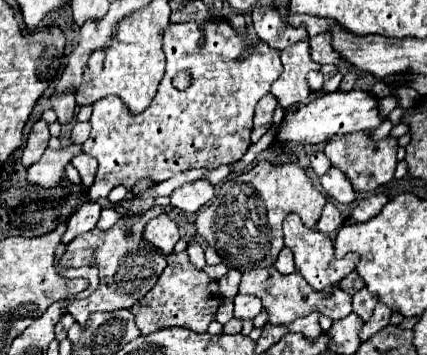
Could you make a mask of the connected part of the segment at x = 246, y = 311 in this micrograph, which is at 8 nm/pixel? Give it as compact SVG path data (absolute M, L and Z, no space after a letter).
M237 294L233 304L235 304L235 318L241 318L241 320L255 318L261 312L261 302L259 302L257 296L249 296L249 294L241 296L241 294Z

